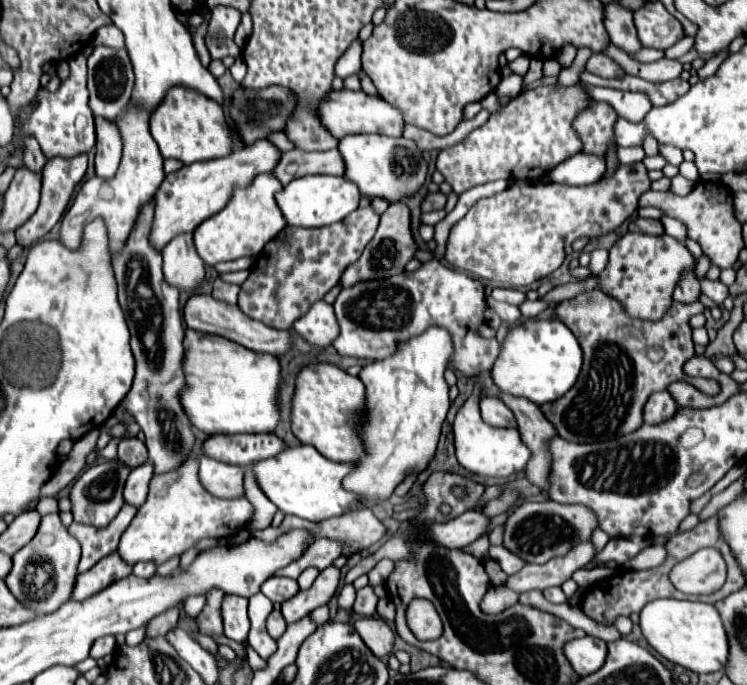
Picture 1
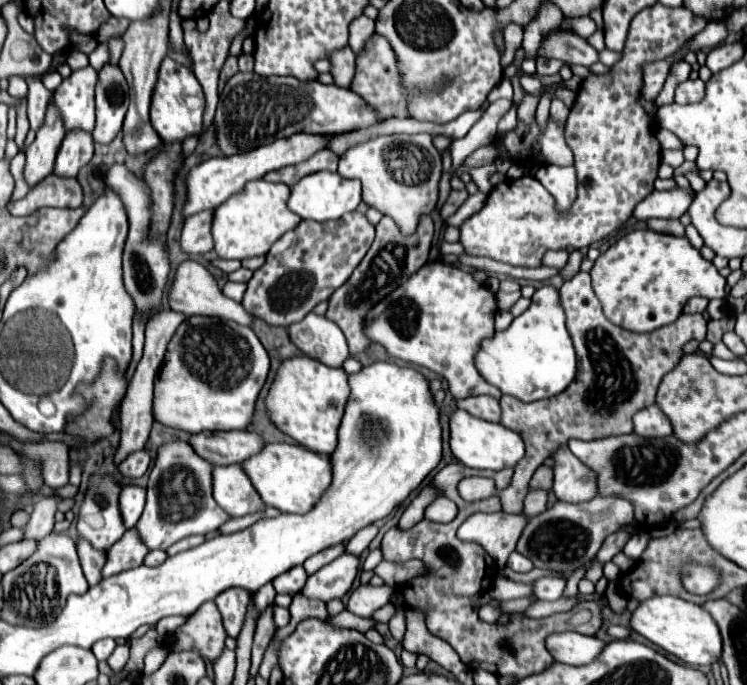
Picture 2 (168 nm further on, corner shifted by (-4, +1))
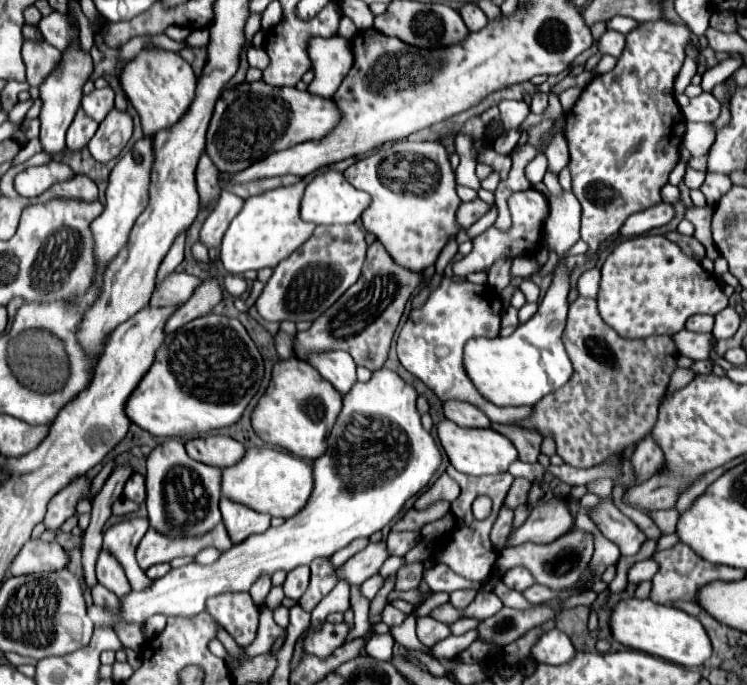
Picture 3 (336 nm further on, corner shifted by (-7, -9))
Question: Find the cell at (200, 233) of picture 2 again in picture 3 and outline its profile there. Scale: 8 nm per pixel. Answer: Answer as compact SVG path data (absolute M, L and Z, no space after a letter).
M229 191L221 193L221 199L217 201L211 215L207 217L207 221L201 227L201 243L207 249L217 249L221 245L221 239L223 239L229 223L241 211L243 203L245 201L241 197L237 197L237 195L229 193Z

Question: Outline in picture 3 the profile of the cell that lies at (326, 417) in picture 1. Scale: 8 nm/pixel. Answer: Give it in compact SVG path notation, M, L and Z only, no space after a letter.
M289 357L287 361L275 363L271 383L251 413L251 425L265 443L313 461L325 453L325 439L341 411L341 401L339 391L315 367L297 357Z

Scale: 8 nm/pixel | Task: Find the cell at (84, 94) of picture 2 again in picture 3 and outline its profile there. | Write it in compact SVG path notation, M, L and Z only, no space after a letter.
M111 87L95 89L93 93L83 95L81 107L87 111L89 117L93 117L95 121L101 123L107 117L107 113L113 109L113 99L115 99L115 93Z

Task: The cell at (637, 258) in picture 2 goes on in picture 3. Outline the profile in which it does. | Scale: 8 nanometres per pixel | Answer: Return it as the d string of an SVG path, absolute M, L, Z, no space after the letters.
M669 231L665 237L641 235L623 241L601 267L601 293L597 303L603 321L619 331L621 337L639 339L649 335L675 335L697 313L717 315L727 307L729 299L719 281L697 263L703 257L705 247L695 237L685 237L677 231Z

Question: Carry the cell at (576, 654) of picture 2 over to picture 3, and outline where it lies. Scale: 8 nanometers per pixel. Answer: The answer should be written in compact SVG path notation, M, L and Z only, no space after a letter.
M549 629L541 633L537 643L531 647L531 657L537 663L547 663L547 665L561 665L573 659L575 647L571 645L569 637L561 633L559 629Z

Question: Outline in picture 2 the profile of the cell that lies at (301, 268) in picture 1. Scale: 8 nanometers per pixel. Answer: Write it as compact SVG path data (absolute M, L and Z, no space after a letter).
M360 211L346 213L340 219L326 223L302 221L272 245L266 263L254 271L242 299L244 309L270 325L288 327L304 319L320 301L328 299L348 281L368 253L372 241L374 225Z

